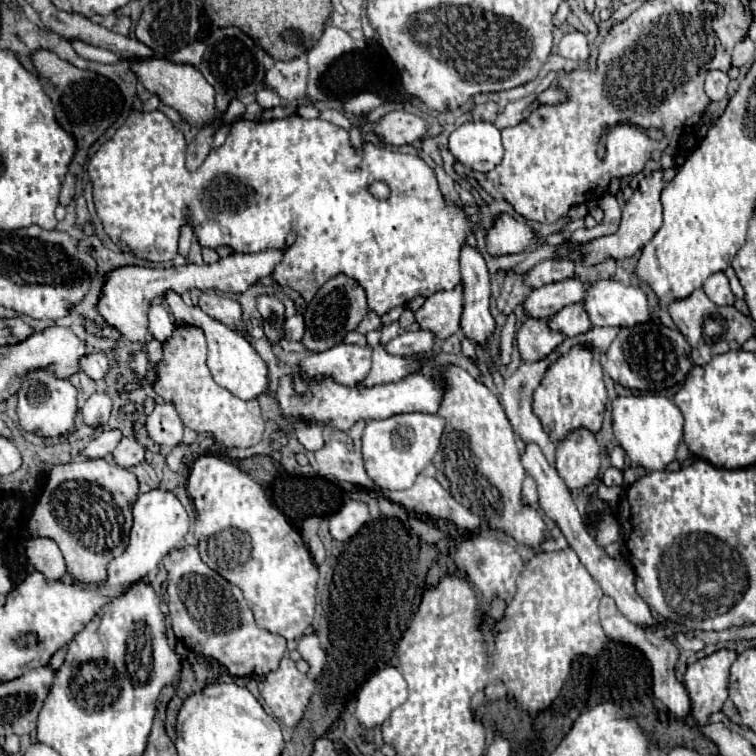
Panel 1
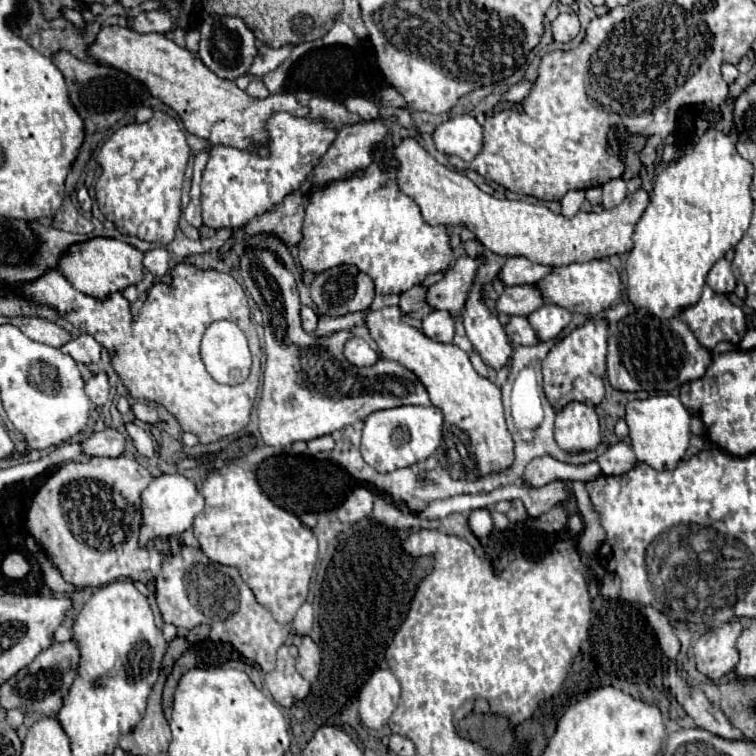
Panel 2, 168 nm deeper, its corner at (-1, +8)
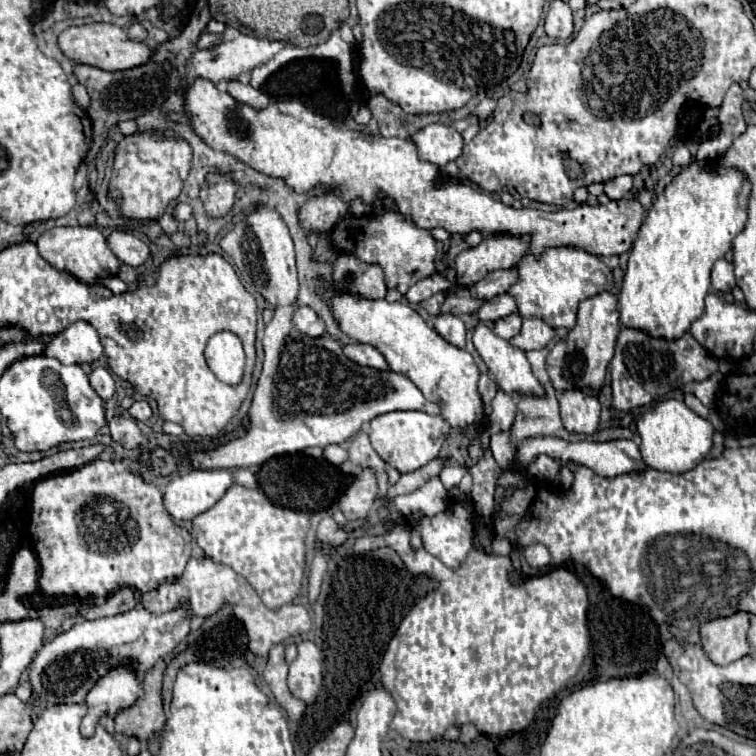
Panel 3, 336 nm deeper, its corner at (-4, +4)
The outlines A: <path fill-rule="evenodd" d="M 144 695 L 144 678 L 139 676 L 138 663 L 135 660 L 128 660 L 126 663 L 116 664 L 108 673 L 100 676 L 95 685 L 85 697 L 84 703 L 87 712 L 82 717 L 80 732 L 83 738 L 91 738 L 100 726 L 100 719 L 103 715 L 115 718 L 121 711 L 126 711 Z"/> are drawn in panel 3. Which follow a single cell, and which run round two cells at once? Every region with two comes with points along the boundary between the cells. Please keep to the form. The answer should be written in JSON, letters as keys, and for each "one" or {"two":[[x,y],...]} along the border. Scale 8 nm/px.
{"A":"one"}

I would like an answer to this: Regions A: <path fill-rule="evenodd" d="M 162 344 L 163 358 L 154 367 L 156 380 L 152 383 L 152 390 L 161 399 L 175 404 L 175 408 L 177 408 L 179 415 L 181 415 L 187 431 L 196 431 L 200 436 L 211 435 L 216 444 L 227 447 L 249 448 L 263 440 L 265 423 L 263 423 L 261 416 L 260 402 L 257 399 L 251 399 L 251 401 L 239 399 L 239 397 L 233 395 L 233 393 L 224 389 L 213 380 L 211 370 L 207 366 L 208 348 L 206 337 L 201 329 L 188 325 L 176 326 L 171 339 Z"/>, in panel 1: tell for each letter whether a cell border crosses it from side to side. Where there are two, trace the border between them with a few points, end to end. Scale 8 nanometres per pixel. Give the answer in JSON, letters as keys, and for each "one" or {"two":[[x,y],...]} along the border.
{"A":"one"}

